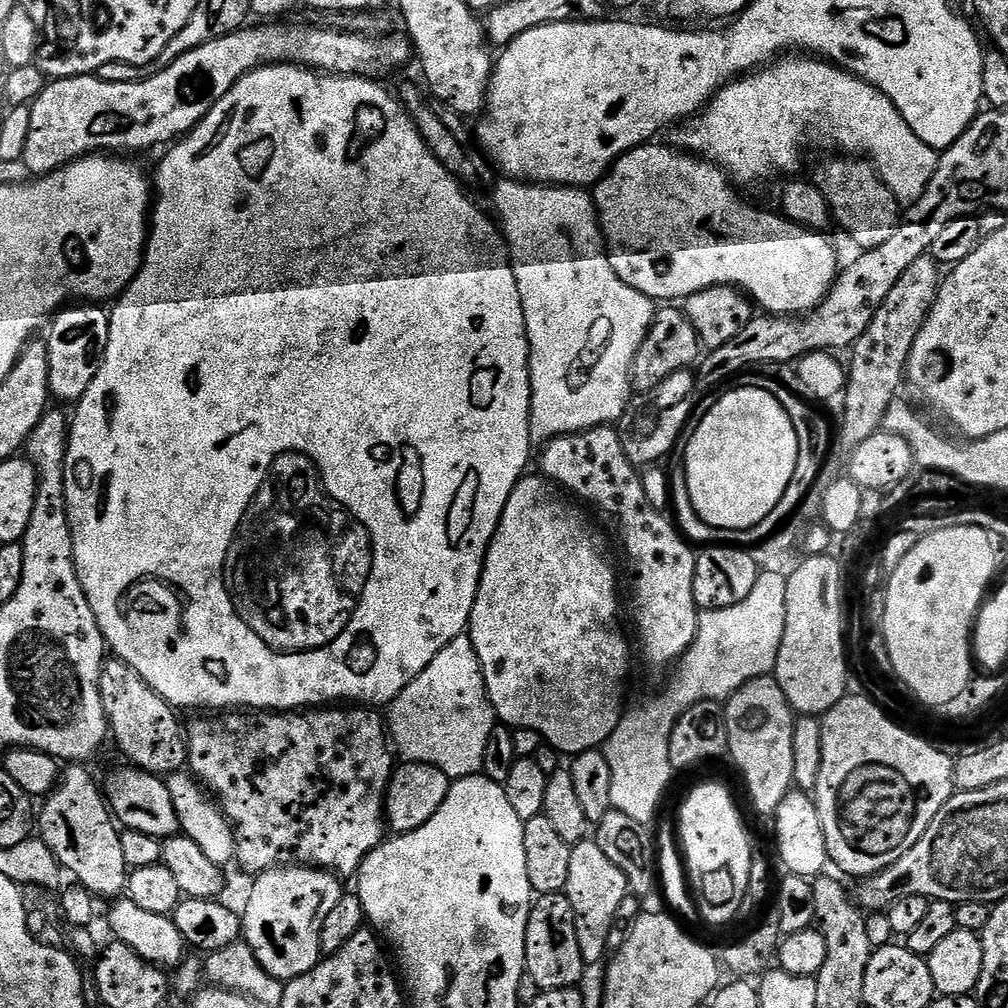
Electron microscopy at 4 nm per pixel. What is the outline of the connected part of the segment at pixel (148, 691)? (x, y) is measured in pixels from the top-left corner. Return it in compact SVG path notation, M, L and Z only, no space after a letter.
M108 658L100 669L100 697L104 713L108 716L108 727L111 739L116 739L120 752L125 756L129 765L140 768L142 771L150 772L161 778L169 777L173 772L181 771L188 763L188 741L185 729L180 728L180 720L172 705L167 704L159 694L126 662L115 658Z

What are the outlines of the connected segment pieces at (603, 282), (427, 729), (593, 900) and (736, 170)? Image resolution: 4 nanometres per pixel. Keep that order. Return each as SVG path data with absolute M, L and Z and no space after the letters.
M500 178L492 192L492 204L496 207L498 227L508 245L508 255L512 257L514 278L518 278L518 294L522 294L522 306L526 310L526 334L528 335L528 365L530 366L530 386L532 387L532 438L536 442L547 442L556 436L569 436L575 432L585 432L591 428L615 425L624 416L628 401L632 399L632 363L638 354L638 346L646 338L652 325L654 301L644 296L634 286L626 286L608 261L608 250L604 233L600 231L600 221L596 215L595 199L585 189L570 188L563 184L529 184L523 180Z
M465 634L454 638L444 649L402 690L402 694L393 700L386 712L386 727L395 751L404 755L405 761L413 764L433 764L452 780L461 780L463 776L475 776L483 769L486 758L486 741L490 738L498 717L492 711L488 701L488 691L484 685L484 667L478 662L472 637Z
M585 838L580 843L572 845L570 878L566 878L563 893L570 898L570 906L574 906L578 950L582 950L585 965L592 966L600 959L603 961L609 955L607 943L618 924L618 906L630 895L626 874L622 874L622 870L618 870L618 866L614 866L614 862L606 858L606 854L602 854L595 839Z
M788 54L777 59L771 66L764 66L729 80L704 105L696 122L692 132L687 132L684 126L677 127L675 143L680 146L688 143L687 147L693 153L720 165L740 186L751 180L772 180L775 176L788 175L791 177L796 174L791 172L799 170L800 159L804 156L800 148L807 144L837 144L841 153L867 158L901 205L910 206L915 200L922 198L938 159L937 149L926 146L926 142L922 142L922 138L918 138L918 134L910 130L906 118L902 118L902 114L894 106L894 102L886 98L886 94L882 94L859 76L854 76L823 58L813 58L808 54Z

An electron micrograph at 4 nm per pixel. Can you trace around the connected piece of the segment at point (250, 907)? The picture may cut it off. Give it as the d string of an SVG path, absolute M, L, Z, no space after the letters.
M296 866L291 870L269 870L257 875L253 880L256 881L248 892L248 901L245 902L244 908L242 907L243 943L250 946L261 966L276 980L287 982L312 972L322 959L320 950L322 922L326 922L326 914L330 914L330 910L338 906L342 895L341 881L331 872L303 866Z

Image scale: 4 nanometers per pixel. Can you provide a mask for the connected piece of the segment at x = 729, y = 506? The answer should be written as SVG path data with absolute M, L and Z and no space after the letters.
M736 388L733 392L728 392L704 417L700 420L700 425L696 429L691 429L684 450L684 469L686 470L686 482L688 483L688 497L694 506L694 510L712 528L728 528L731 532L743 532L745 528L758 526L782 502L782 494L786 494L786 486L790 486L790 478L794 478L794 466L798 462L798 434L796 433L795 419L783 406L781 397L775 396L772 392L767 392L764 388Z

